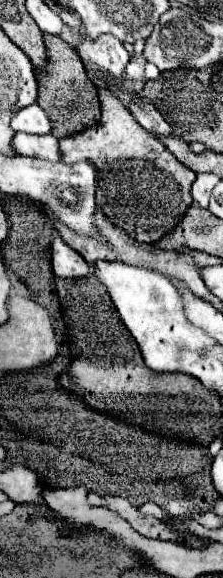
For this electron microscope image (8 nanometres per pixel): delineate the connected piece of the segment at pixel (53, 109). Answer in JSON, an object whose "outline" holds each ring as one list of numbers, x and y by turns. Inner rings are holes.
{"outline":[[43,35,45,45,47,45,47,55,49,55,49,65,47,69,39,75,39,97,37,103,45,109,45,113,51,119,53,135,63,139,69,135,75,135,79,131,85,131,85,127,97,125,101,117,101,103,99,103,99,93,97,87,89,81,85,73,85,65,81,57,77,57,77,51,65,43,61,37,55,35]]}

